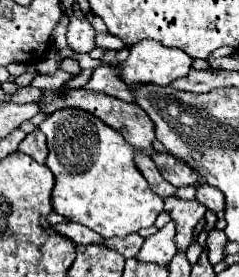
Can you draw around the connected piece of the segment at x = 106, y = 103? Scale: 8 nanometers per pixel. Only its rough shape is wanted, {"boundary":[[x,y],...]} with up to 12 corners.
{"boundary":[[63,86],[45,90],[41,112],[79,108],[147,152],[155,126],[145,110],[119,98]]}

